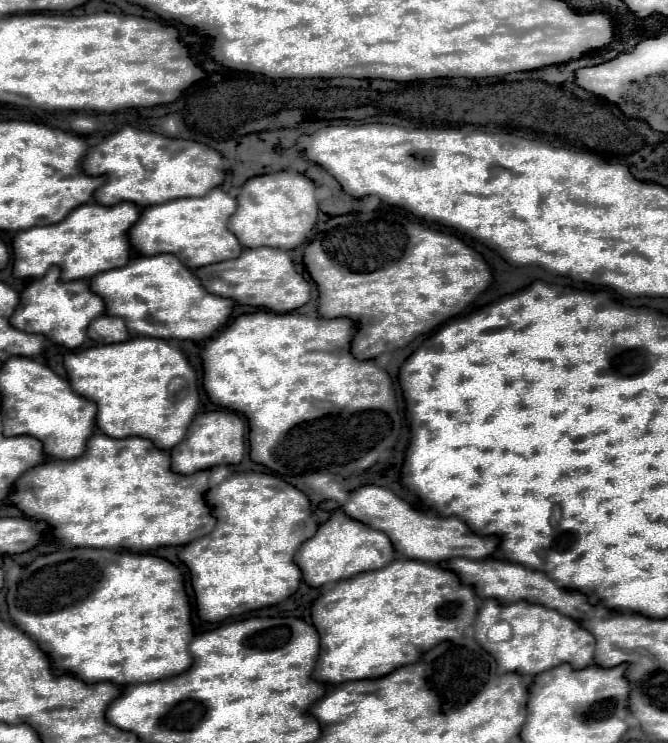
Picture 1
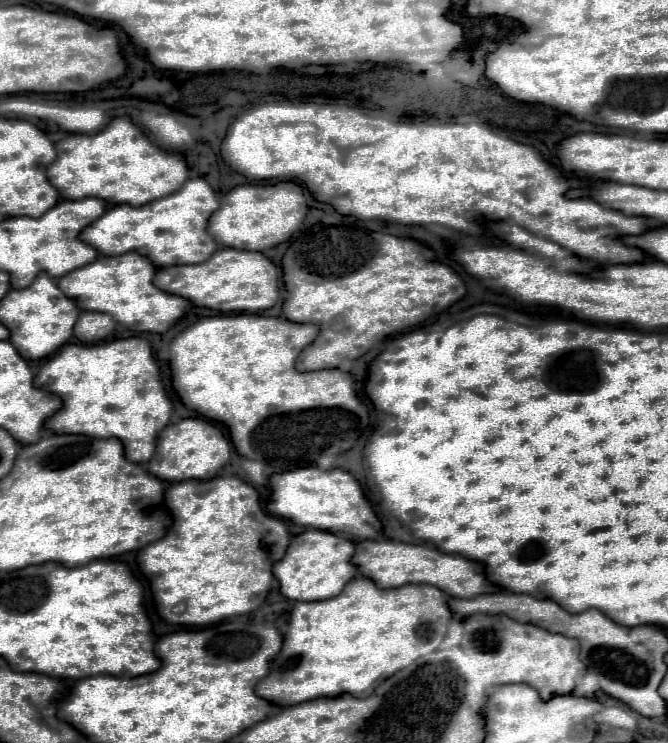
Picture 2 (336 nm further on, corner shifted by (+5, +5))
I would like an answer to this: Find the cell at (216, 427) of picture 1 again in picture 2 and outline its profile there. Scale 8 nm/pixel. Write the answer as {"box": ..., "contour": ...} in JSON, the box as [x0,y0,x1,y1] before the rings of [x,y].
{"box":[148,418,230,482],"contour":[[[186,418],[176,424],[168,424],[158,434],[156,452],[148,462],[148,472],[164,482],[212,480],[214,476],[218,476],[228,458],[230,458],[230,442],[220,426],[204,418]]]}

